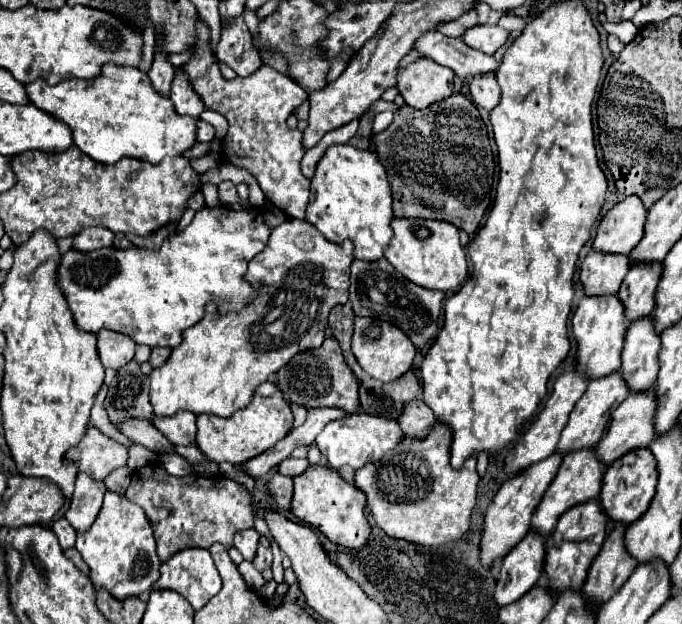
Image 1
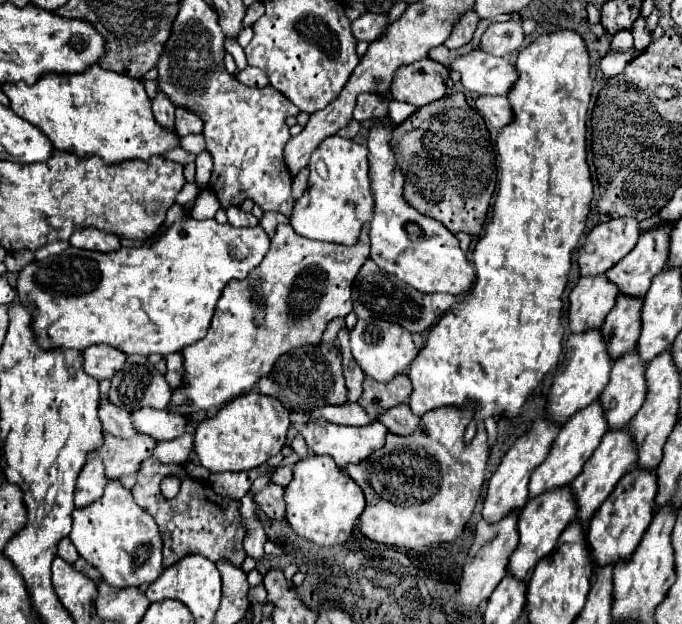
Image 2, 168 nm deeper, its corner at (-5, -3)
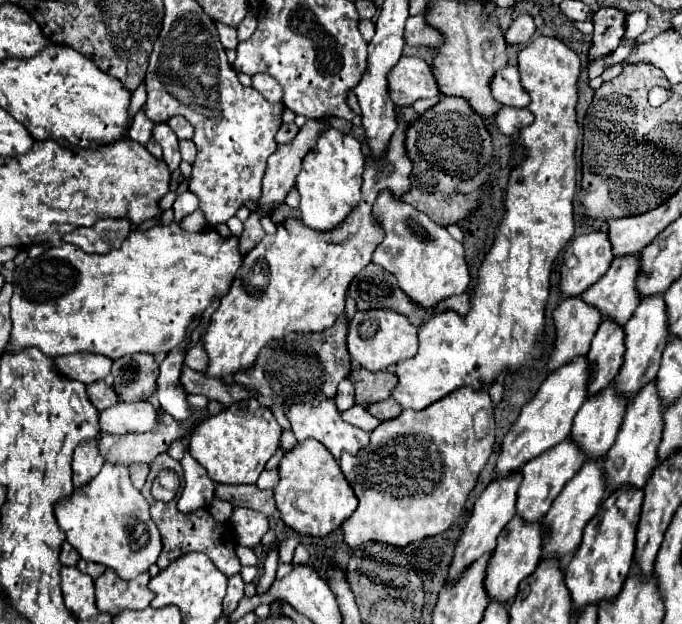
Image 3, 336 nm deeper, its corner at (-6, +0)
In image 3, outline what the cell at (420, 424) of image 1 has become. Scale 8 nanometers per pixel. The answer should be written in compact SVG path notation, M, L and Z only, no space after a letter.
M386 398L386 400L380 400L380 402L374 402L368 406L368 412L372 416L376 416L378 420L390 420L390 418L396 418L396 414L400 414L400 404L396 404L396 400L392 398Z

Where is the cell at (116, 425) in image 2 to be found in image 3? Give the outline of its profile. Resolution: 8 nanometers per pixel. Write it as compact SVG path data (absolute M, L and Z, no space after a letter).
M96 380L94 384L86 386L86 390L88 390L88 398L90 398L90 402L94 404L94 408L96 408L98 412L102 412L104 408L110 408L112 404L118 402L118 396L116 396L114 388L106 386L104 380Z

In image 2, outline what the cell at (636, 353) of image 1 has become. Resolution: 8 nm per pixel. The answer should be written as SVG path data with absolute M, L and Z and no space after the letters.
M635 349L615 359L611 383L607 385L607 391L603 391L603 395L599 397L607 411L609 427L625 427L641 409L647 397L645 371L647 363Z

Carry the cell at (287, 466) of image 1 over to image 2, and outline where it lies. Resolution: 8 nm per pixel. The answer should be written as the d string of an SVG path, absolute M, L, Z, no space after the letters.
M279 465L271 477L273 483L279 483L283 487L287 487L291 479L293 479L293 465Z

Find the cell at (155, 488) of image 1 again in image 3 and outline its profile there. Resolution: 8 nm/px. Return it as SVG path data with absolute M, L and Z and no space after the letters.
M160 454L156 460L150 462L150 474L148 474L148 480L146 480L144 488L142 488L142 496L144 496L144 498L148 500L148 504L150 504L152 520L156 522L156 526L158 526L158 530L160 530L160 534L162 534L162 544L164 544L164 548L162 548L160 558L158 558L158 562L156 562L158 568L166 568L170 562L174 562L176 558L180 558L180 556L184 556L184 554L188 554L188 552L206 552L206 554L212 558L212 564L214 564L222 574L226 574L228 578L234 576L234 574L238 574L242 566L240 566L240 562L238 562L238 556L234 554L236 538L232 536L232 530L230 530L228 524L216 522L216 520L210 516L210 512L208 512L206 508L200 508L200 510L190 512L190 514L178 512L178 508L176 508L178 496L176 496L174 500L170 500L170 502L158 502L158 500L152 498L152 494L150 494L152 480L154 480L154 478L158 476L158 472L164 470L164 468L174 470L176 474L182 472L180 462L172 460L168 454Z

